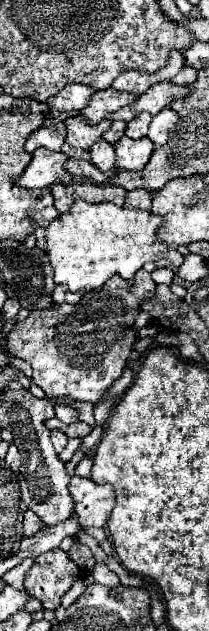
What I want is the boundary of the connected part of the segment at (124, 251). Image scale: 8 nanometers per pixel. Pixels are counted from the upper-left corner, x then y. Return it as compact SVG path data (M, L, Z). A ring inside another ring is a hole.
M75 200L71 212L55 218L47 228L47 256L51 266L55 268L55 284L65 284L71 292L79 292L99 288L115 274L119 274L123 280L133 280L135 272L149 260L149 256L165 256L169 252L167 244L157 238L157 230L161 228L161 224L163 218L145 210L127 210L111 202L89 204L83 200Z

